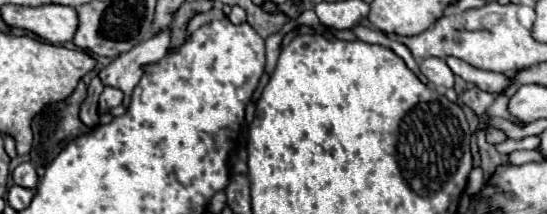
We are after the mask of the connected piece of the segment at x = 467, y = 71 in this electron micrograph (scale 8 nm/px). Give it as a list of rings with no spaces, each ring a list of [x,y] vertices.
[[[445,58],[447,60],[447,66],[457,74],[461,76],[465,82],[471,82],[475,84],[479,90],[483,92],[493,92],[493,94],[501,94],[505,92],[509,86],[511,86],[511,78],[505,76],[505,74],[499,74],[499,72],[487,72],[487,70],[479,70],[479,68],[473,68],[469,64],[465,64],[463,60],[459,58]]]

